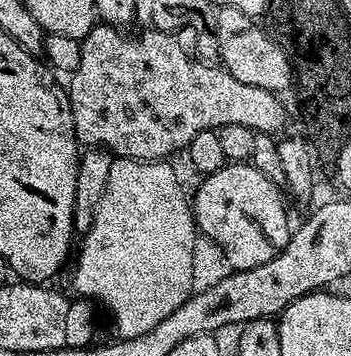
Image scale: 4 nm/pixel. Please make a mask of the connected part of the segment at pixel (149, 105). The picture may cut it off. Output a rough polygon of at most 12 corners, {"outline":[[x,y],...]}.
{"outline":[[96,24],[69,76],[75,139],[142,162],[202,130],[278,135],[274,90],[178,33]]}

